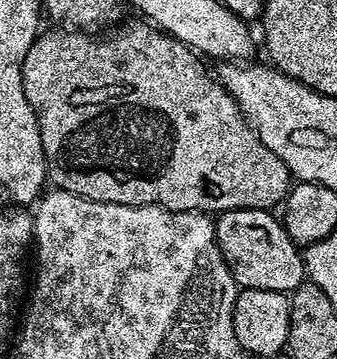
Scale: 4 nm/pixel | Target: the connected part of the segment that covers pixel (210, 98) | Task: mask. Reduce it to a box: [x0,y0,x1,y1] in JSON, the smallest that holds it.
[22,20,292,212]

